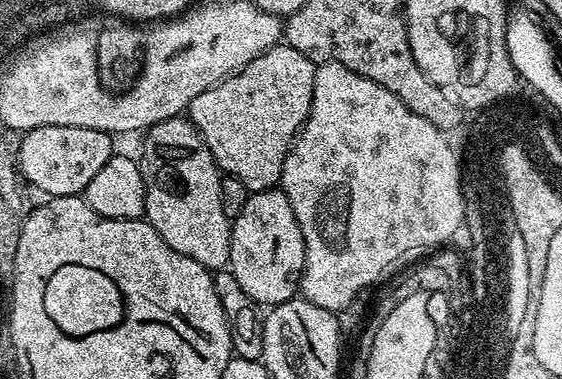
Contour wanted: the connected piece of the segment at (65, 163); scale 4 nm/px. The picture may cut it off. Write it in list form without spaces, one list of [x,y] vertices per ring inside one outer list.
[[[48,125],[28,130],[21,138],[21,148],[18,151],[18,166],[20,176],[30,181],[37,189],[42,189],[49,197],[72,197],[84,194],[87,183],[95,179],[95,171],[107,163],[109,157],[114,156],[114,138],[103,131],[95,131],[87,127],[63,127],[62,125]]]

